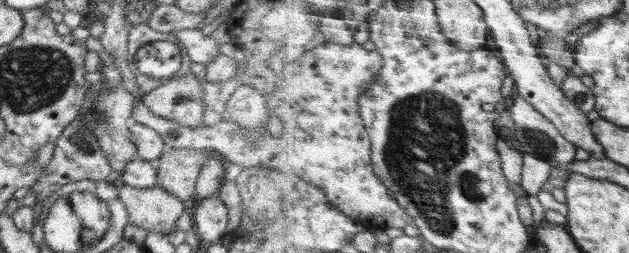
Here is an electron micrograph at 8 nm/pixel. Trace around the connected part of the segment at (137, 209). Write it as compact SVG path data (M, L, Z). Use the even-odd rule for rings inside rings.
M124 185L119 189L118 197L128 210L130 223L165 235L175 230L175 221L188 205L158 188L140 189Z

